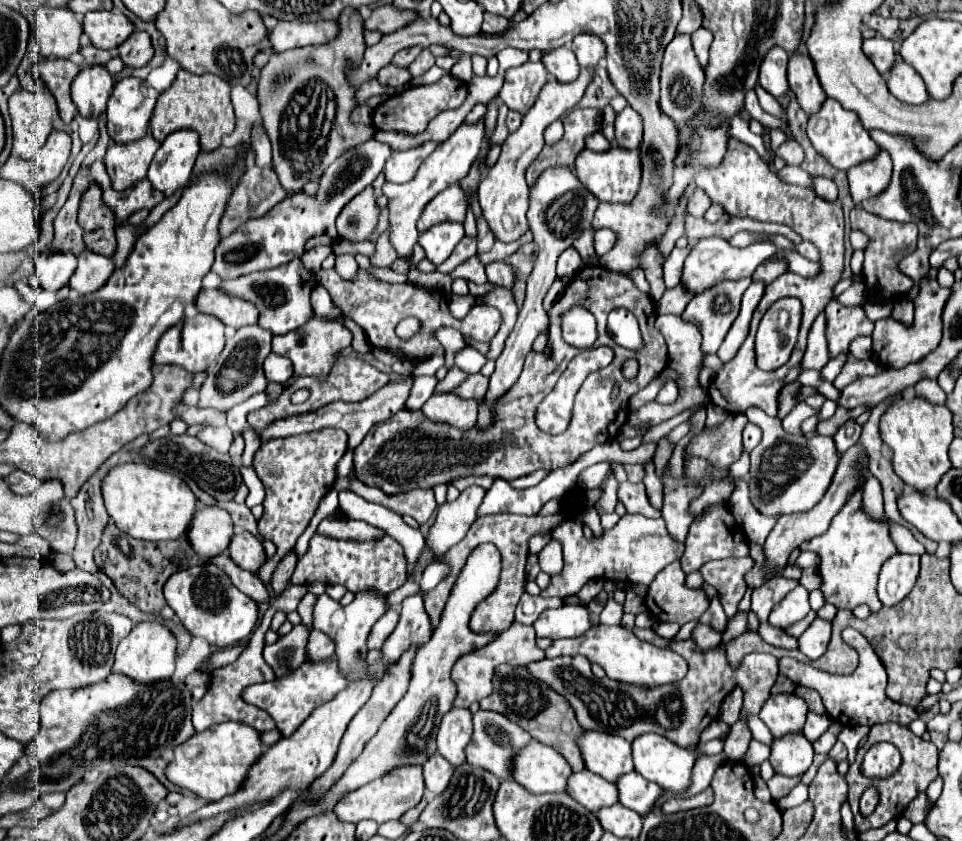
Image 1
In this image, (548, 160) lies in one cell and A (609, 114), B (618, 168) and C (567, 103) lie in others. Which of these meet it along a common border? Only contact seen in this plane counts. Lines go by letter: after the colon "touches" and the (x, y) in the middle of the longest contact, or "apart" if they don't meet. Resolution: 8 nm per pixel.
A: touches (599, 120)
B: touches (578, 155)
C: touches (528, 166)

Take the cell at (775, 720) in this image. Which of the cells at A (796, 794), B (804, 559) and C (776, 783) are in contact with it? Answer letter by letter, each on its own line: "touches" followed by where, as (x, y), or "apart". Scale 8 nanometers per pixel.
A: apart
B: apart
C: apart

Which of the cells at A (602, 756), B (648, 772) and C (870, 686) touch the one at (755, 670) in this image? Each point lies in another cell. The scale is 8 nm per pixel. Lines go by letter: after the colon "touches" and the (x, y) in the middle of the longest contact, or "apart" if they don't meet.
A: touches (610, 733)
B: touches (665, 737)
C: touches (777, 666)

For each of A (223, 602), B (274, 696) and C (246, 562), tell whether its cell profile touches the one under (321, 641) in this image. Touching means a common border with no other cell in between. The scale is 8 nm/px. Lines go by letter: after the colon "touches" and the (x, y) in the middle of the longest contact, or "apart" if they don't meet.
A: apart
B: touches (321, 662)
C: apart

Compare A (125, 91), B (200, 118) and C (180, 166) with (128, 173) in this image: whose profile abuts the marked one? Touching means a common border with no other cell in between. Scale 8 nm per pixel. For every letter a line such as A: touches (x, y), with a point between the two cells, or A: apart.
A: touches (129, 142)
B: touches (153, 137)
C: touches (152, 160)

